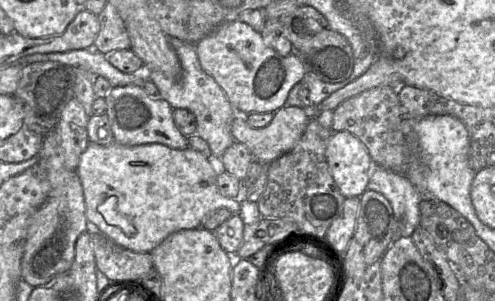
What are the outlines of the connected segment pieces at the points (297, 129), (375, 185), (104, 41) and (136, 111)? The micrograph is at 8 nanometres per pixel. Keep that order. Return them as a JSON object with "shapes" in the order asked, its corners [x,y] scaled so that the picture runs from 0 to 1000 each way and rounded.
{"shapes":[[[[576,349],[554,372],[549,402],[531,425],[513,425],[503,415],[495,385],[479,382],[469,409],[467,442],[475,468],[501,488],[513,528],[531,545],[545,545],[598,482],[626,399],[624,369],[618,369],[616,359]]],[[[756,551],[741,628],[782,658],[798,721],[810,738],[808,781],[830,784],[848,744],[851,645],[820,581]]],[[[216,7],[196,56],[200,106],[188,153],[194,166],[210,183],[222,183],[234,166],[265,159],[251,70],[230,17]]],[[[285,282],[230,286],[210,329],[232,472],[255,485],[323,475],[352,495],[382,488],[378,455],[352,402],[345,349],[331,329],[307,329]]]]}

